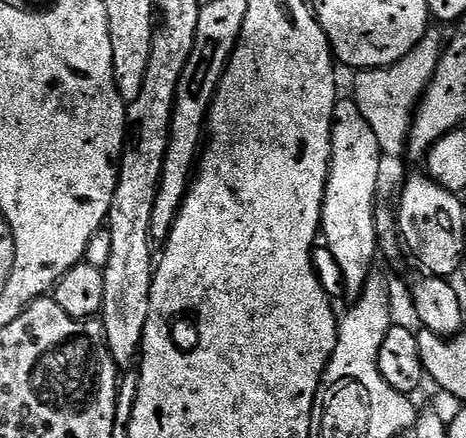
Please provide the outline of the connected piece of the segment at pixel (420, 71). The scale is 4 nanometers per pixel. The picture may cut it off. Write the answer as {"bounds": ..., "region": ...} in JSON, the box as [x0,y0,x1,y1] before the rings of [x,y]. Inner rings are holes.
{"bounds":[351,31,443,158],"region":[[[436,31],[423,35],[421,42],[403,59],[386,69],[362,69],[353,81],[351,97],[356,101],[363,118],[375,131],[379,147],[386,158],[397,157],[406,152],[413,118],[420,106],[421,99],[429,88],[429,81],[435,75],[443,52],[443,37]]]}

